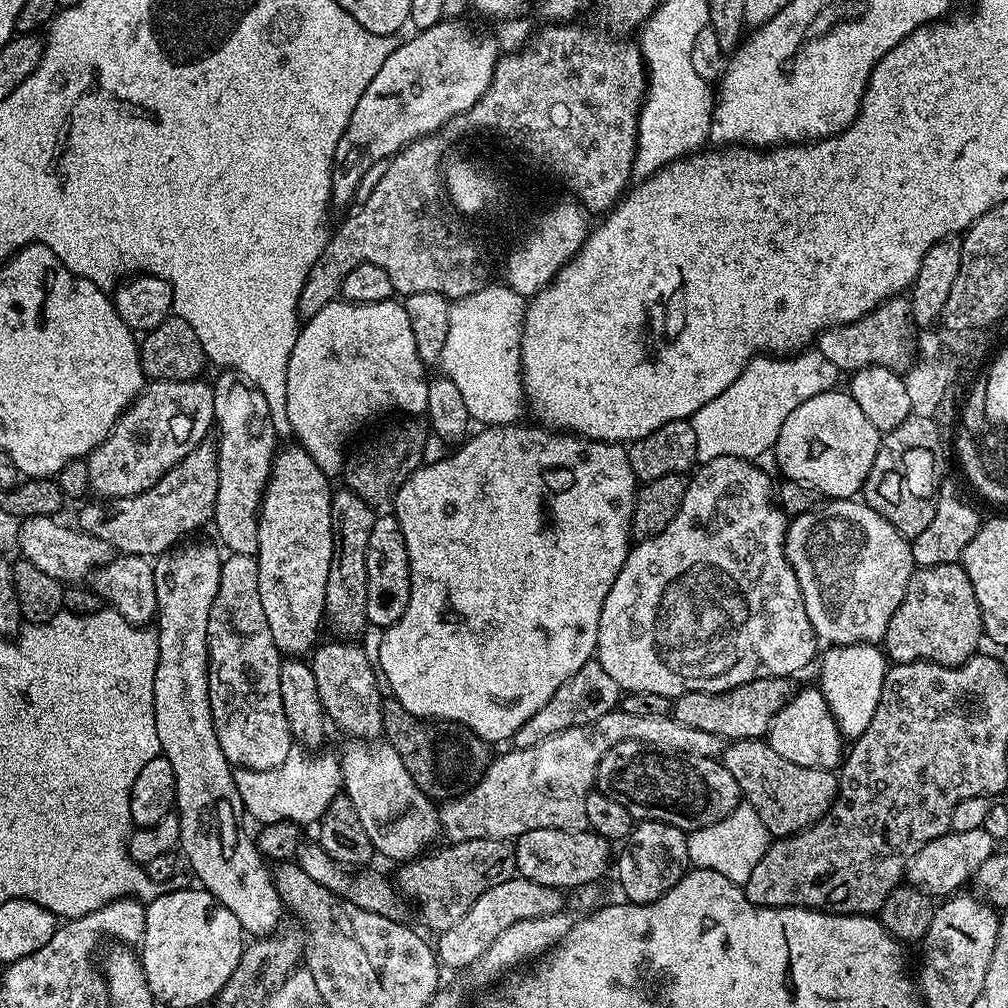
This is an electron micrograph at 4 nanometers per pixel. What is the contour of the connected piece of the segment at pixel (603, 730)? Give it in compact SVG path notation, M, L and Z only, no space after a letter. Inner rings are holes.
M613 710L602 714L592 724L562 730L546 742L529 748L513 747L505 756L497 755L480 780L468 791L439 809L443 835L457 844L474 838L515 841L530 830L589 831L586 822L586 798L596 783L598 762L623 740L636 740L640 745L665 754L679 754L690 760L715 760L726 744L721 737L694 730L671 715L638 718Z

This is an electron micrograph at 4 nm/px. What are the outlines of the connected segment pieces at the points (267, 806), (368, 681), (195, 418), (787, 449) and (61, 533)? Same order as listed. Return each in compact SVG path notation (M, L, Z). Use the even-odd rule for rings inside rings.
M296 746L293 747L292 753L286 758L286 762L282 762L282 766L274 766L274 770L250 770L249 768L236 768L236 785L238 786L238 794L242 798L242 802L244 803L245 813L249 817L252 816L256 820L260 820L259 823L261 825L273 824L274 822L282 822L283 820L288 820L292 824L299 824L301 826L307 826L307 824L315 825L317 821L319 821L320 817L323 816L324 811L328 806L330 806L330 802L333 800L335 796L341 795L342 792L342 777L340 774L340 762L339 759L334 755L332 756L316 756L320 754L313 754L311 751L305 750L303 747Z
M332 638L329 644L323 644L311 653L310 663L314 670L314 682L318 682L318 698L322 698L325 717L331 723L333 720L353 741L379 741L384 736L384 698L380 696L378 682L375 681L377 669L374 663L359 643Z
M197 378L194 380L154 380L145 383L140 395L137 396L136 399L133 400L132 403L129 404L128 407L124 409L124 413L122 413L122 415L120 415L120 417L116 419L116 425L112 427L112 433L110 433L110 435L108 435L107 438L104 439L103 442L99 444L99 446L97 446L96 449L94 449L93 452L89 452L86 457L88 462L88 469L90 470L90 489L93 493L97 492L98 495L105 496L103 499L108 502L111 502L113 500L121 500L121 498L123 498L124 496L133 496L134 494L142 494L146 490L150 490L150 486L154 486L155 484L157 484L160 481L160 479L162 479L162 477L165 474L167 474L169 470L171 470L171 468L173 468L174 466L178 466L178 462L182 462L182 458L186 458L186 454L190 454L190 450L194 450L195 448L197 448L198 445L205 443L205 441L209 439L208 431L210 431L211 428L213 431L214 421L216 420L216 415L214 414L214 394L212 393L212 384L208 382L206 382L206 384L203 384L202 381L203 379Z
M840 391L823 392L810 402L802 402L786 418L774 449L776 464L787 479L814 487L824 498L834 500L855 497L863 489L882 439L870 418L862 414L862 406L854 402L851 391Z
M35 516L23 521L19 525L18 551L23 559L34 562L38 570L50 574L50 578L59 580L65 586L76 586L87 581L100 565L113 559L114 549L97 536L81 532L76 526L67 528L60 522L51 516Z

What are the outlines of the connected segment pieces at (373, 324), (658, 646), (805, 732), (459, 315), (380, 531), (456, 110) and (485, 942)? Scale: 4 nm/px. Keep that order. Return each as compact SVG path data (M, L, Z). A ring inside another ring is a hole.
M339 298L322 306L314 318L303 321L296 335L294 350L286 366L286 423L297 436L299 447L305 448L318 462L318 470L330 478L345 471L344 443L359 424L367 422L379 412L426 413L429 373L418 358L410 318L406 318L403 303L395 299L373 304L350 304Z
M723 456L714 458L708 464L700 464L691 473L688 489L682 498L682 506L678 514L674 514L674 522L670 522L670 526L666 526L662 534L649 540L639 541L629 551L618 578L614 578L614 586L610 586L610 597L624 596L616 604L620 612L614 613L613 616L612 613L605 614L598 622L598 642L594 657L602 666L602 670L606 670L606 674L610 674L610 678L614 678L614 682L618 682L618 686L625 693L645 692L675 698L687 692L721 692L767 676L792 678L795 672L802 671L812 659L812 663L817 659L818 637L810 626L802 590L784 553L784 539L788 533L790 520L777 503L774 481L772 482L762 469L755 468L756 466L753 461L743 460L737 456Z
M819 687L804 688L788 697L788 700L774 714L768 727L767 741L774 754L782 754L786 762L794 762L803 768L839 769L842 763L842 748L840 752L840 727L836 724L828 703L824 701Z
M489 283L483 288L479 288L474 294L464 296L460 300L453 300L450 303L450 330L446 334L446 346L442 349L442 358L440 359L438 368L443 375L450 378L450 382L454 382L454 386L458 386L458 391L462 394L462 399L466 402L466 410L469 417L473 421L477 420L480 426L503 426L505 424L514 424L521 419L520 411L525 411L525 394L524 394L524 376L520 373L520 347L522 346L522 338L524 337L524 310L526 307L525 297L519 296L515 290L509 288L507 283L500 284Z
M377 515L374 530L370 530L370 546L366 546L366 618L369 625L387 630L394 622L406 614L406 606L410 602L410 566L406 554L406 538L402 536L400 524L395 515Z
M445 18L439 24L417 31L412 34L416 36L405 42L404 49L393 47L390 58L382 62L382 70L374 74L362 98L358 98L350 122L346 122L342 138L338 138L332 163L333 209L344 208L355 198L364 175L375 164L383 165L406 145L439 133L443 124L450 123L455 116L463 117L486 94L502 55L502 44L490 33L479 32L462 21ZM455 63L472 76L452 76Z
M513 878L498 886L490 886L490 890L479 896L474 906L470 906L470 910L466 910L466 914L462 914L462 918L454 922L454 926L439 933L437 940L440 941L435 941L434 947L441 965L445 969L471 969L472 963L490 947L494 940L504 930L510 930L510 926L514 926L516 922L533 920L539 916L557 915L564 904L560 896L563 895L559 888L547 888L538 882L530 882L523 878Z

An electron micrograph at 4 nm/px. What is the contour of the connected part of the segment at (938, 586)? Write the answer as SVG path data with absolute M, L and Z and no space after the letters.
M954 563L913 571L906 594L886 626L882 648L887 659L898 664L929 660L954 668L977 655L976 647L984 639L984 623L974 586L964 567Z

